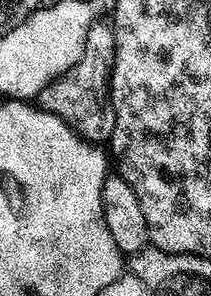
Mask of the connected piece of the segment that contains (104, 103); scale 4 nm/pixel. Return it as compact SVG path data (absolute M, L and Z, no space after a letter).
M94 21L89 29L79 63L75 63L75 67L43 87L43 91L39 91L35 98L37 108L63 119L63 123L70 125L83 140L94 143L108 142L115 131L115 111L109 97L109 79L113 76L115 63L115 35L112 28L106 22L104 25L103 21Z

